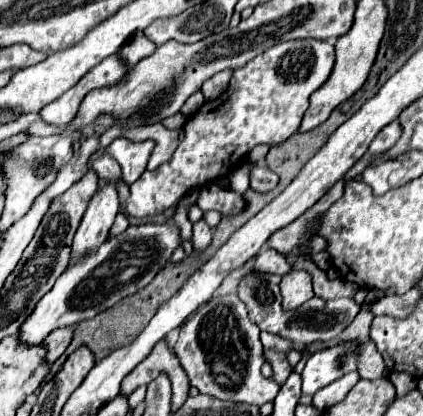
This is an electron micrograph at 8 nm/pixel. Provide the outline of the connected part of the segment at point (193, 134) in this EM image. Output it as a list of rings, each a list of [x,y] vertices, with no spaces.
[[[297,39],[297,41],[285,41],[279,43],[265,53],[257,55],[253,61],[249,61],[245,67],[233,71],[233,79],[229,83],[229,89],[221,93],[217,99],[207,101],[187,123],[185,127],[185,141],[179,143],[177,151],[173,153],[171,161],[161,165],[155,171],[145,171],[139,181],[131,185],[131,193],[127,197],[125,211],[133,217],[149,217],[159,215],[165,209],[173,207],[189,189],[205,187],[217,177],[229,175],[233,169],[237,169],[243,161],[243,157],[259,143],[265,145],[277,145],[283,143],[287,137],[291,137],[297,127],[301,125],[303,113],[309,107],[309,95],[319,89],[327,77],[331,75],[335,63],[335,49],[333,41],[315,41],[315,39]]]

